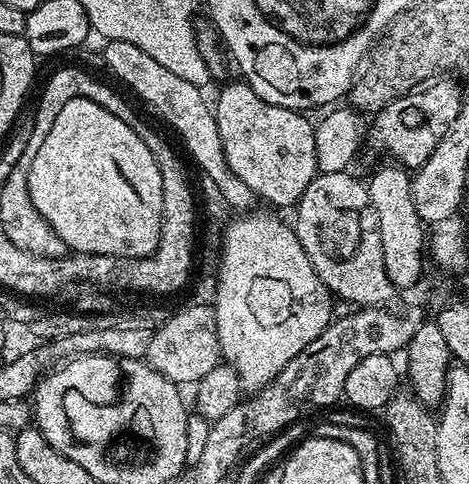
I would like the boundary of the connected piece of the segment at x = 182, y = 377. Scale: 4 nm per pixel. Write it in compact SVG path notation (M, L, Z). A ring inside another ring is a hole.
M209 302L190 303L175 310L174 315L173 323L159 327L151 334L148 362L152 369L174 383L197 385L220 363L214 308Z

